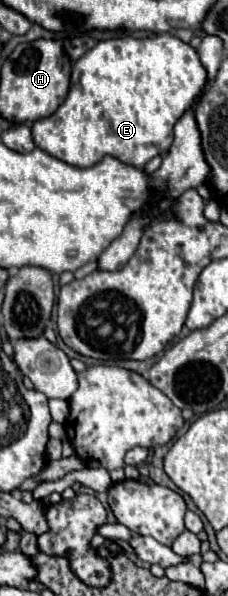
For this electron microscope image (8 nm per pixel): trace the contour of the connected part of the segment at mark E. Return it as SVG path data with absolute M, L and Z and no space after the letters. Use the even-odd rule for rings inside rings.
M156 34L144 40L120 38L97 42L90 52L72 64L70 92L64 104L52 116L32 124L32 138L40 150L76 168L94 166L104 156L116 156L126 164L142 168L154 156L168 152L174 124L192 106L196 96L202 94L204 86L204 66L200 66L196 50L172 34Z

